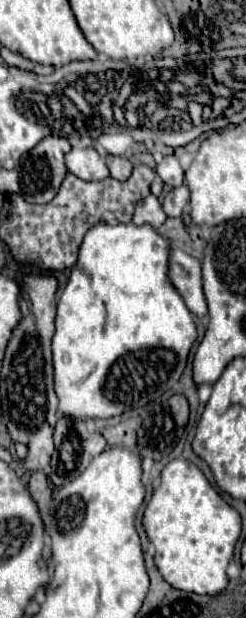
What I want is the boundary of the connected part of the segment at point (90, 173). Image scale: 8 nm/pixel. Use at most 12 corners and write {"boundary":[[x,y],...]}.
{"boundary":[[71,149],[69,171],[83,181],[109,177],[95,149]]}

